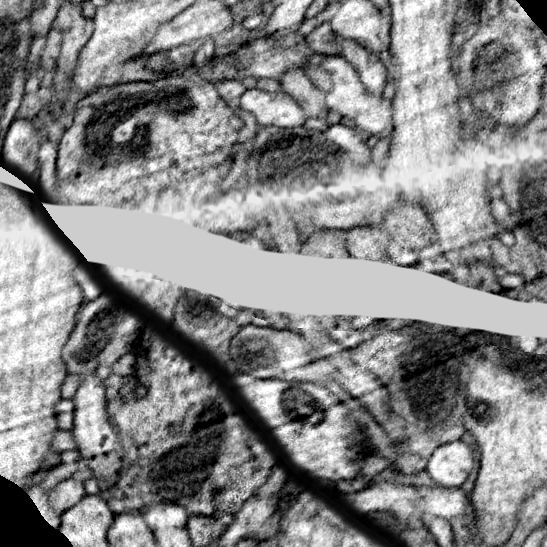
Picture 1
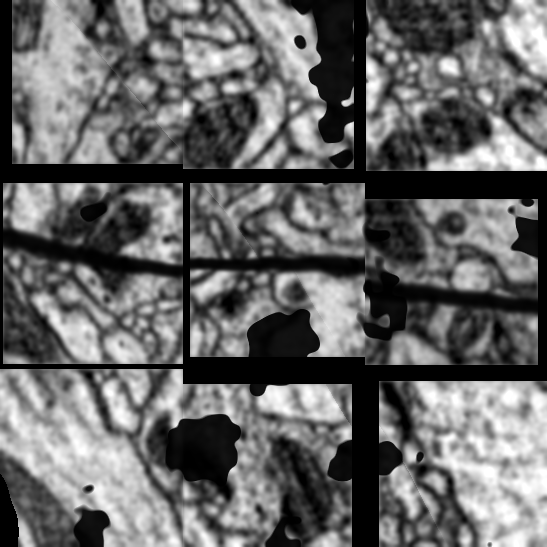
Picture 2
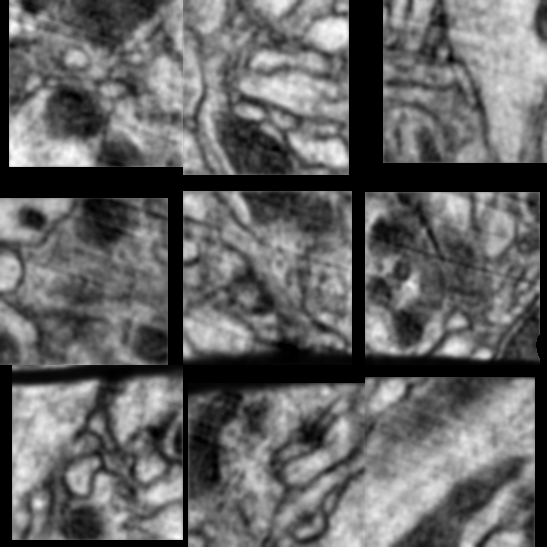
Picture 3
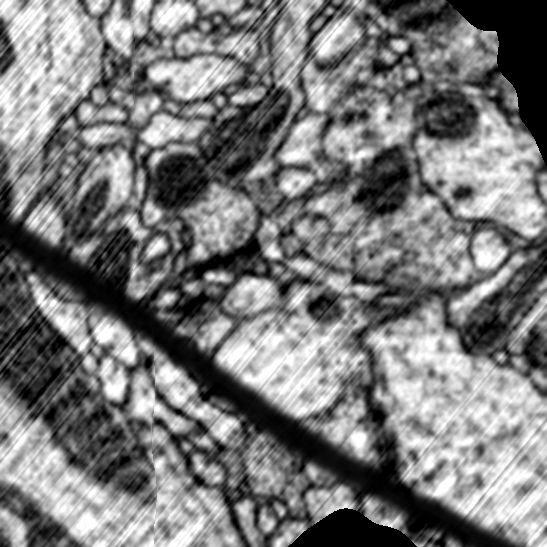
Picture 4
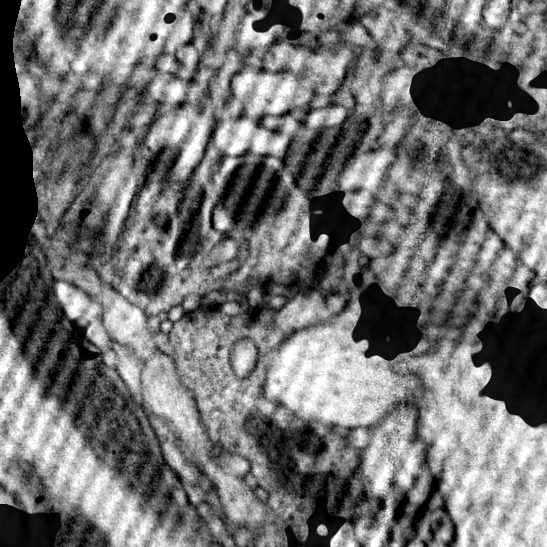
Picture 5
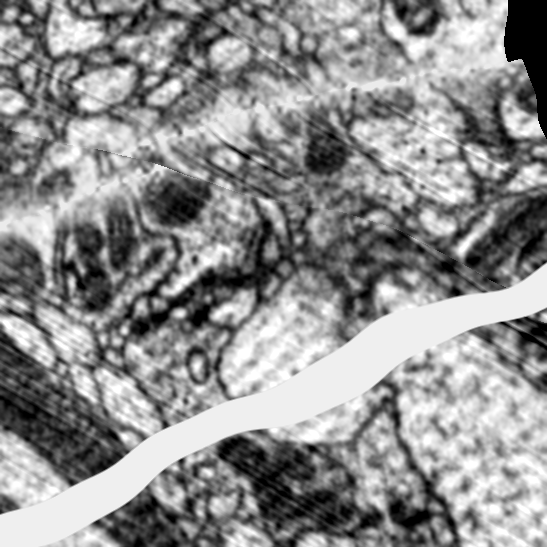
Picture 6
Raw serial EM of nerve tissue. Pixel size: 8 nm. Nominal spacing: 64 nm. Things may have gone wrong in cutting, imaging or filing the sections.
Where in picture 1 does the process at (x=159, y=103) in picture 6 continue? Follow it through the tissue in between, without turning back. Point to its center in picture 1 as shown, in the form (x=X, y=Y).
(x=350, y=141)

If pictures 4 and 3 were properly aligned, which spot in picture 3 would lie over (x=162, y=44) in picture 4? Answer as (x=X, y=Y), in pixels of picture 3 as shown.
(x=341, y=66)

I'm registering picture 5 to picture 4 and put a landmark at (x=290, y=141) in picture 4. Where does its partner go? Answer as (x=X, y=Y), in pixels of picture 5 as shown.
(x=366, y=165)

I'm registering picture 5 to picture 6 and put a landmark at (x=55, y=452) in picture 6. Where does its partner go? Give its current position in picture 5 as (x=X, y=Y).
(x=85, y=427)

